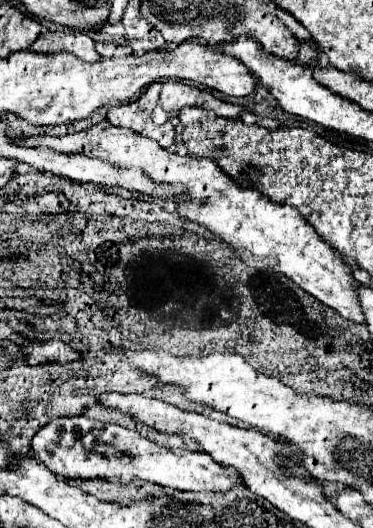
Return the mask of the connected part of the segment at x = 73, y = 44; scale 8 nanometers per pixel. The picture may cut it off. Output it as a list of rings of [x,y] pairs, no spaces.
[[[78,30],[68,32],[47,31],[32,43],[32,51],[45,54],[56,52],[72,53],[78,59],[86,62],[102,59],[102,56],[95,49],[95,42],[92,37]]]

